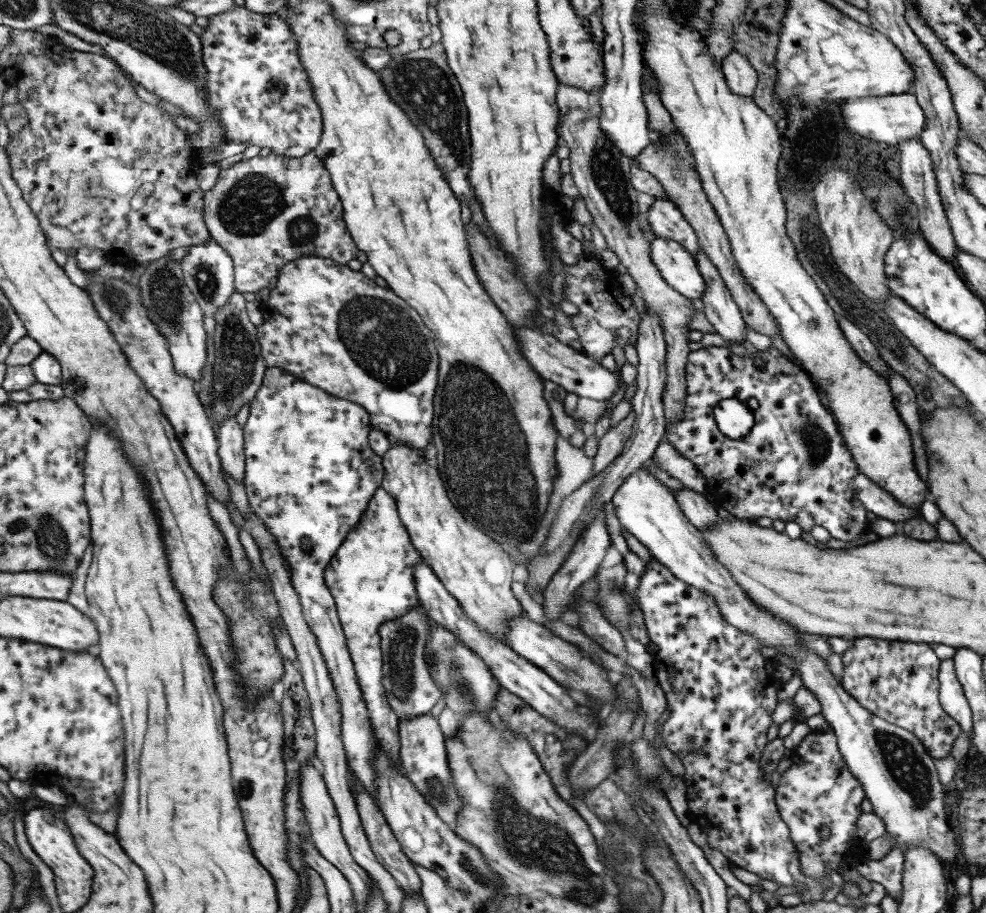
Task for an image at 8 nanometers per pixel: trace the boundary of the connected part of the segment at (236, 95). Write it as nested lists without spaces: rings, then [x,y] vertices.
[[[234,5],[234,7],[230,8],[227,12],[207,17],[207,19],[209,25],[203,27],[201,34],[197,35],[200,40],[202,63],[206,70],[204,97],[208,104],[208,111],[212,112],[212,118],[220,120],[225,142],[245,142],[247,146],[269,148],[273,154],[281,157],[297,158],[307,154],[309,151],[313,151],[321,138],[322,118],[319,107],[315,102],[306,72],[303,70],[297,54],[297,40],[294,39],[290,28],[287,26],[285,20],[283,20],[281,14],[257,14],[256,12],[247,10],[243,5]]]

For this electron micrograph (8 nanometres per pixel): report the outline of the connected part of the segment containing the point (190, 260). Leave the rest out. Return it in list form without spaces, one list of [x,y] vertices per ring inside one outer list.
[[[209,236],[205,242],[190,246],[186,255],[179,261],[179,266],[181,266],[183,282],[195,298],[202,315],[213,317],[216,310],[225,305],[229,296],[234,292],[233,263],[231,263],[229,254]]]

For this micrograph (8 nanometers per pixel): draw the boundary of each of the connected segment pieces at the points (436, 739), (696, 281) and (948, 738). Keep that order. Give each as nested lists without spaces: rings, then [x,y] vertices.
[[[428,713],[419,716],[406,716],[398,721],[399,756],[401,767],[419,795],[433,808],[435,815],[452,829],[456,824],[457,810],[461,809],[461,800],[457,796],[447,768],[444,737],[439,732],[436,718]]]
[[[655,236],[650,241],[651,263],[661,279],[685,299],[699,299],[705,292],[705,280],[693,257],[674,240]]]
[[[853,637],[852,647],[841,654],[840,685],[865,710],[907,730],[932,759],[949,756],[960,728],[938,703],[939,658],[928,644],[905,643],[873,637]]]

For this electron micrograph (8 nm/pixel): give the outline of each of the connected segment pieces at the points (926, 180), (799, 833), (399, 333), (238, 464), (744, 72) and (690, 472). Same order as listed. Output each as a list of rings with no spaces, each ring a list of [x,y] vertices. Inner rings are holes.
[[[909,137],[899,141],[896,144],[896,148],[900,154],[899,182],[905,189],[905,194],[917,206],[919,231],[924,239],[928,241],[928,245],[933,251],[943,258],[945,263],[949,263],[949,265],[955,268],[956,261],[953,259],[953,254],[955,254],[957,248],[937,192],[937,183],[932,169],[931,157],[928,155],[927,150],[922,147],[920,137]]]
[[[811,731],[811,734],[803,737],[801,743],[789,753],[791,765],[779,776],[777,788],[774,790],[774,804],[780,819],[786,824],[790,839],[796,848],[799,859],[799,868],[807,878],[813,880],[830,880],[831,872],[837,873],[840,863],[853,868],[857,864],[863,864],[866,860],[865,844],[854,837],[855,820],[863,812],[860,804],[865,799],[865,793],[861,784],[857,782],[837,749],[835,736],[830,732]],[[827,826],[829,836],[826,839],[819,837],[819,828]]]
[[[301,257],[285,264],[277,275],[276,286],[269,292],[269,298],[260,303],[261,324],[256,327],[256,336],[260,344],[260,353],[265,366],[271,368],[283,368],[285,372],[296,376],[298,379],[308,382],[313,387],[325,391],[330,396],[347,400],[361,405],[368,414],[368,425],[378,428],[385,434],[390,446],[394,444],[407,444],[409,448],[425,450],[430,440],[430,422],[432,417],[432,399],[437,388],[438,356],[433,346],[433,334],[423,325],[423,321],[417,312],[397,297],[390,289],[377,286],[374,280],[366,278],[360,271],[350,270],[346,265],[339,265],[330,258]]]
[[[235,414],[226,416],[224,422],[216,429],[218,444],[217,456],[224,474],[230,474],[233,480],[242,483],[244,477],[243,433],[241,426],[235,422]]]
[[[729,51],[729,56],[721,60],[720,69],[724,74],[727,88],[733,94],[752,96],[757,84],[757,75],[751,64],[741,54],[737,51]]]
[[[661,440],[651,460],[656,462],[656,465],[664,470],[671,478],[676,478],[684,487],[695,492],[705,490],[705,479],[702,474],[695,468],[695,465],[681,456],[667,440]]]

